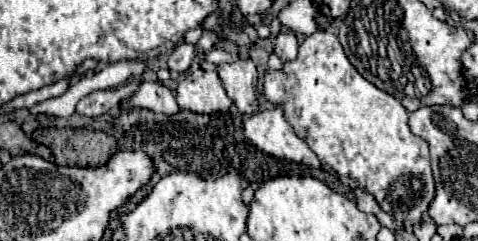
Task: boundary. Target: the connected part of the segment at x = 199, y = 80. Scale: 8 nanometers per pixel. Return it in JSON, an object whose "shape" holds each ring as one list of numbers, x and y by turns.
{"shape":[[194,70,178,84,178,104,184,110,192,110,196,114,212,114,222,112,232,106,230,98,226,96,218,72,208,70]]}

